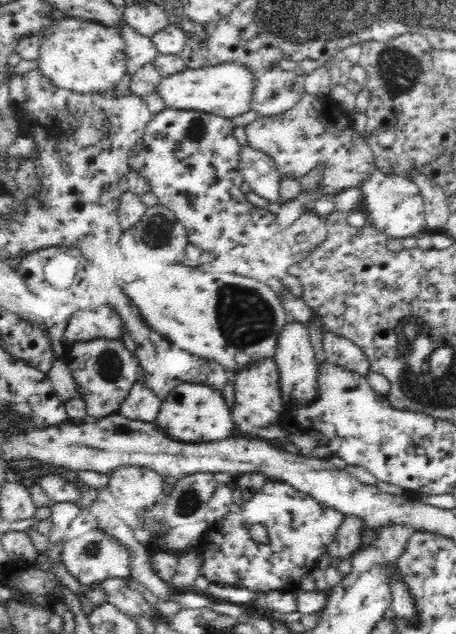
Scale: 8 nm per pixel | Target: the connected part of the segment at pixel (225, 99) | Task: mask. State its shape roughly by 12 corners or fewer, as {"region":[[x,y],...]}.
{"region":[[235,62],[162,77],[155,105],[240,123],[256,76]]}

